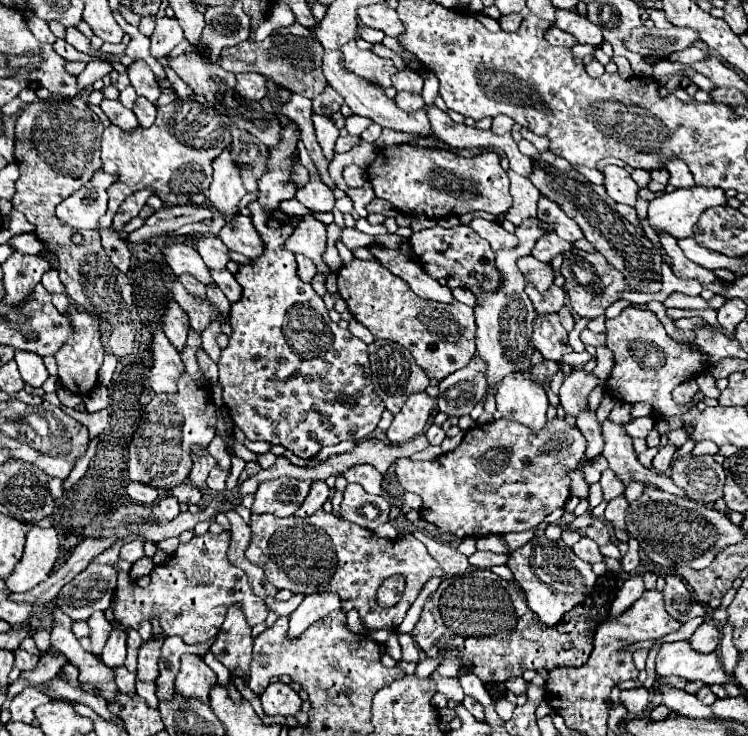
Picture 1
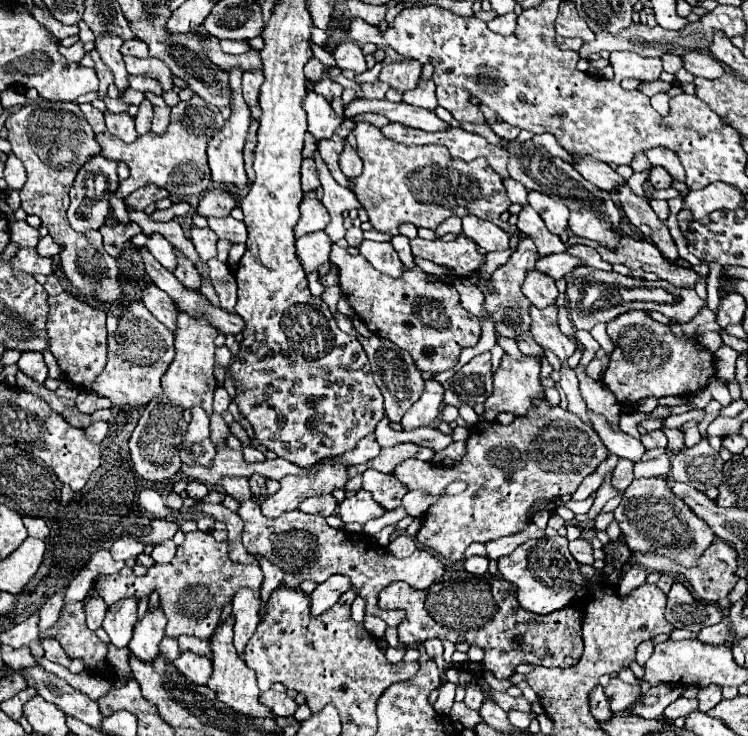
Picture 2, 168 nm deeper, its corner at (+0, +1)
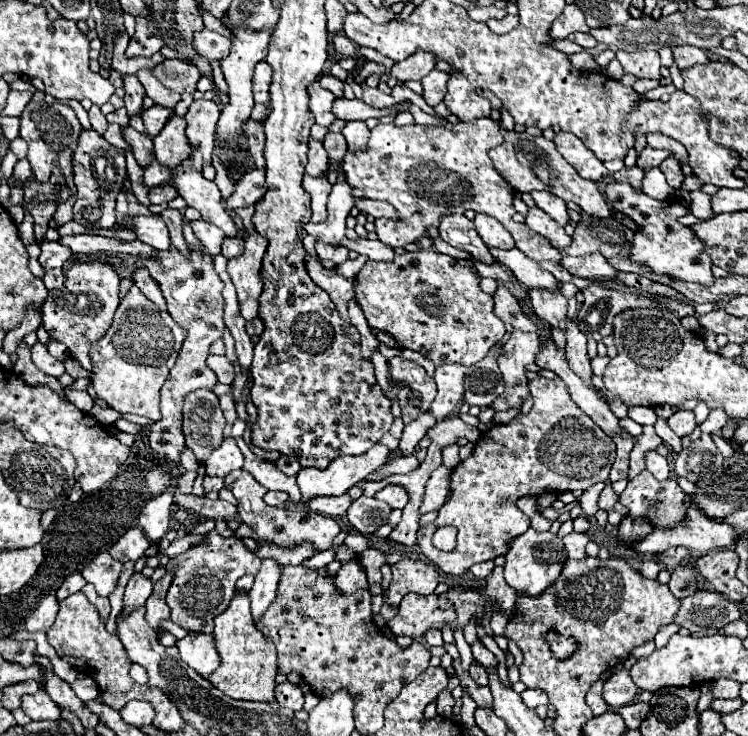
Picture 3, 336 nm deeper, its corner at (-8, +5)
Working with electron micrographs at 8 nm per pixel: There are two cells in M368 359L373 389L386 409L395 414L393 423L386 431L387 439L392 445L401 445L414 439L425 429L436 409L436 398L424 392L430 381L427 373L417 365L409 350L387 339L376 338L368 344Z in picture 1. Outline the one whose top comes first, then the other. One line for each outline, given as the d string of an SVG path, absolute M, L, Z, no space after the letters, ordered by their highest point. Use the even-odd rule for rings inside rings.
M382 338L373 340L371 344L368 344L368 359L373 389L381 397L386 409L391 411L392 414L399 412L410 395L424 392L429 385L430 380L427 373L417 365L417 362L411 356L411 352L393 341Z
M426 392L413 393L395 414L393 423L386 431L387 439L392 445L406 443L425 429L430 416L436 409L436 398Z

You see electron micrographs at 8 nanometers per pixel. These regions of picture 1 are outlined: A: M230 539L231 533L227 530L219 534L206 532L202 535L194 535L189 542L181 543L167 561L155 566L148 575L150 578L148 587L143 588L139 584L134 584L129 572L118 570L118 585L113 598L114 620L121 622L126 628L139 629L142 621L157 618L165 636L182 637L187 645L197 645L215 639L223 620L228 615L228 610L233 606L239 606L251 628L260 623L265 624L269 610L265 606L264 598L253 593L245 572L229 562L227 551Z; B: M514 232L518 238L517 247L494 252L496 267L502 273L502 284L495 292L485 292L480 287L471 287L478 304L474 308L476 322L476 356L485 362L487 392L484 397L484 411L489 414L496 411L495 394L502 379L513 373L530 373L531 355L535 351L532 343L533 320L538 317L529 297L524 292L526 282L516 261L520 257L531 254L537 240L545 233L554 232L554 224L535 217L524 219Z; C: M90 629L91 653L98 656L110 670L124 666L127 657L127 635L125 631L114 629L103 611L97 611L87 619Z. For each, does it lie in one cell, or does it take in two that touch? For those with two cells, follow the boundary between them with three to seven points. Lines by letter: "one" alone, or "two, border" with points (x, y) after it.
A: one
B: one
C: two, border (113, 629), (110, 631), (110, 635), (99, 656)

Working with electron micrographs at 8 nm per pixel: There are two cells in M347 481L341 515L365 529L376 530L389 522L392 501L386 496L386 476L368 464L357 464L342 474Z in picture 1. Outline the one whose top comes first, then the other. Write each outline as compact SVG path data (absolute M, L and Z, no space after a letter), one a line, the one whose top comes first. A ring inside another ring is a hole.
M357 464L342 474L349 483L357 483L363 487L367 493L372 495L386 496L385 483L386 476L379 471L374 470L373 466L368 464Z
M348 483L343 491L341 515L365 529L376 530L389 522L392 501L387 496L367 493L357 483Z

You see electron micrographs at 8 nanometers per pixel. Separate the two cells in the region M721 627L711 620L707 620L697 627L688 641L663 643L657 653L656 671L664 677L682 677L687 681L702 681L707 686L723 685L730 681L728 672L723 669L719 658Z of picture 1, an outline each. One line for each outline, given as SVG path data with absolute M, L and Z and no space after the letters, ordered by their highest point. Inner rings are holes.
M707 620L697 627L688 640L691 649L699 653L714 653L719 651L721 627L711 620Z
M675 641L674 643L663 643L656 656L656 671L664 677L682 677L687 681L702 681L707 686L718 684L723 685L730 681L728 672L723 669L719 653L699 653L691 649L688 641Z

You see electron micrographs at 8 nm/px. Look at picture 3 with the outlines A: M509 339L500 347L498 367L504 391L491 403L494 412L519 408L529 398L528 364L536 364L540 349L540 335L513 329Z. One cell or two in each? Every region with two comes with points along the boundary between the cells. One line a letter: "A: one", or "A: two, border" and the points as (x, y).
A: one

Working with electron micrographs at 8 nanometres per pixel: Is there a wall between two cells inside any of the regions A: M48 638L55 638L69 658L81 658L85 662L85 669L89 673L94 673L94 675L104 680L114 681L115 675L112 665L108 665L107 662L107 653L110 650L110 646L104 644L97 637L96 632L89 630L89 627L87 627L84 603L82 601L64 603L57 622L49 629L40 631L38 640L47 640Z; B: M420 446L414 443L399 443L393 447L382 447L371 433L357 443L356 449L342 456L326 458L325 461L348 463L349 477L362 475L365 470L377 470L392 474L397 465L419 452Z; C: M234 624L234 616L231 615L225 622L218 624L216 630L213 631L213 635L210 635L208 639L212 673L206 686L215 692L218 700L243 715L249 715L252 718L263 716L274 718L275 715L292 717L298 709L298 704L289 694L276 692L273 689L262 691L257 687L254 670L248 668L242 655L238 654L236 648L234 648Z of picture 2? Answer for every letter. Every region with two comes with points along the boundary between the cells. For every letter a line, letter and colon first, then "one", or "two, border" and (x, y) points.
A: one
B: two, border (381, 446), (378, 454), (372, 459), (348, 465)
C: two, border (262, 691), (258, 695), (258, 699), (274, 715)

